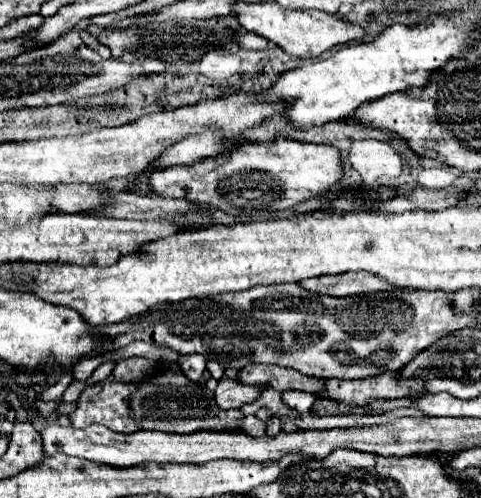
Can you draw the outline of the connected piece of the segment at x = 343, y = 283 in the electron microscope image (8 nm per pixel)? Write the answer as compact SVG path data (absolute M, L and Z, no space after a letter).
M355 271L355 273L339 273L339 275L321 275L321 277L311 277L301 281L301 285L313 293L323 293L323 295L333 295L333 297L345 297L345 295L361 295L361 293L377 293L377 291L389 291L397 289L391 287L385 279L365 273L365 271Z

